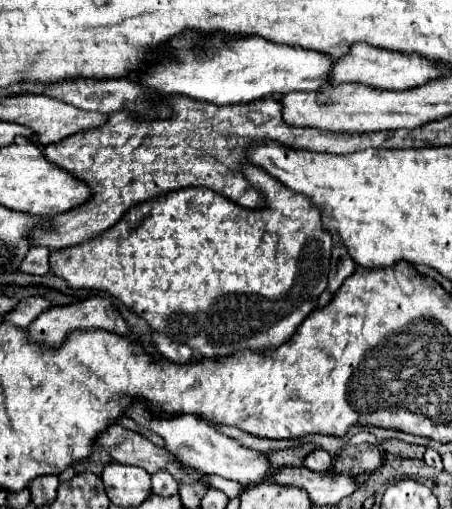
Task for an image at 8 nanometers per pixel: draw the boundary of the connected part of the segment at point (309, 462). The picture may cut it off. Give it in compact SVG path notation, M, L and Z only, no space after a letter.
M316 449L312 451L312 455L308 455L308 459L304 461L304 467L316 473L326 473L332 469L332 457L324 449Z

